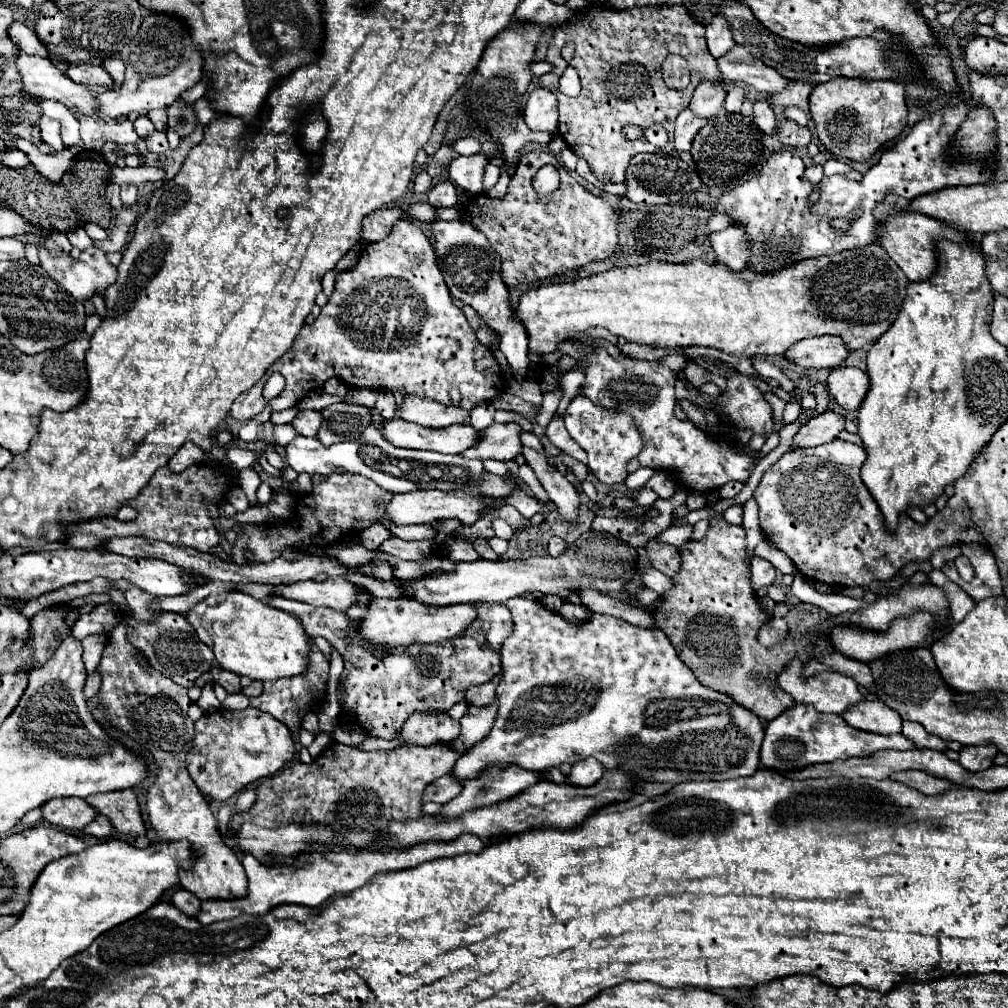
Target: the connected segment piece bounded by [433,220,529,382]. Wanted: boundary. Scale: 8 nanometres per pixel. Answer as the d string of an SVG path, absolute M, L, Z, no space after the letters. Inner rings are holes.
M453 220L453 222L435 222L433 224L433 240L435 240L435 260L445 278L445 284L453 298L469 304L489 328L493 328L499 338L499 350L507 358L509 366L515 372L515 380L523 382L525 372L529 366L527 360L527 330L523 322L519 322L511 302L509 302L509 288L501 280L501 258L495 254L491 244L487 242L485 234L475 230L475 226L467 220Z

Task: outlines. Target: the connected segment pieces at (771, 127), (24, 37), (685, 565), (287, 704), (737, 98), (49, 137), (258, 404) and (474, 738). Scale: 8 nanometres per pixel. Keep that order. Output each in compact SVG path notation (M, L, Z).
M759 94L757 96L757 102L753 104L753 122L765 132L765 134L775 134L775 128L777 128L777 118L773 114L773 108L771 104Z
M13 22L7 30L11 42L15 42L25 54L39 54L39 56L47 56L47 50L43 50L43 44L35 38L33 30L29 26L25 26L23 22Z
M715 516L709 520L709 530L701 540L689 540L679 548L681 566L679 572L671 578L673 590L661 596L659 608L653 610L655 628L663 630L671 640L677 656L691 668L695 678L715 690L733 698L735 704L751 710L765 722L777 718L783 710L793 704L793 698L785 690L779 690L776 676L783 667L795 656L795 644L791 634L771 648L761 646L757 642L757 632L761 626L769 624L769 614L759 606L757 594L751 588L751 568L749 554L745 544L745 530L741 526L729 524L723 516Z
M311 644L307 674L301 674L301 676L295 676L295 678L279 678L279 680L265 682L263 694L257 696L257 698L251 698L251 706L259 708L261 712L271 714L279 722L283 722L291 732L297 732L301 728L301 718L307 712L319 712L319 708L323 706L323 696L325 696L325 690L327 690L327 678L329 678L329 662L317 650L317 646Z
M729 88L723 108L725 108L729 114L739 112L739 110L741 110L741 104L743 104L743 94L745 94L745 92L743 92L741 88Z
M47 116L41 118L41 138L43 142L47 142L53 150L63 150L63 142L61 142L61 136L59 136L59 124Z
M267 374L249 392L245 392L243 396L237 398L237 402L233 406L233 412L231 412L231 416L235 420L251 420L253 416L257 416L267 406L265 398L261 396L261 390L263 390L265 382L267 382Z
M499 702L487 706L487 708L477 708L477 706L469 706L467 714L459 720L463 726L463 734L451 742L451 748L459 754L465 754L475 742L483 740L487 736L487 732L491 730L493 722L495 722L495 714L497 714L497 706Z

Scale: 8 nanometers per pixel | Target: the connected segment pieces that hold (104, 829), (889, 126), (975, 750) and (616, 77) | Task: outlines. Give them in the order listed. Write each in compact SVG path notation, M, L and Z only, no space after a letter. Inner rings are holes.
M101 814L89 826L85 826L83 832L91 834L91 836L97 836L97 838L111 838L111 836L115 836L115 830L113 830L111 822L105 816L101 816Z
M833 78L827 84L817 84L809 96L809 110L815 122L815 134L819 142L837 158L867 162L873 154L893 138L901 134L907 126L907 104L905 86L895 80L863 80L863 78Z
M979 744L979 746L965 746L959 752L959 764L967 768L969 772L987 770L993 764L993 758L997 754L997 748L991 744Z
M681 5L649 6L649 8L629 8L613 10L599 6L599 14L587 14L595 6L587 6L575 12L575 18L559 26L549 44L547 60L555 64L555 70L541 76L543 88L555 92L559 100L559 134L567 146L581 158L587 160L591 172L605 182L625 182L625 170L629 160L639 152L671 152L671 140L665 148L653 146L647 138L627 140L621 130L627 124L649 128L661 124L669 138L675 130L675 118L681 110L689 106L695 86L701 78L717 80L721 78L715 58L711 58L705 44L705 28L691 18L687 8ZM567 42L575 42L575 56L571 66L581 78L581 94L569 98L559 92L559 78L567 68L561 58L561 48ZM669 54L679 54L689 62L691 82L685 90L671 90L661 78L661 64Z

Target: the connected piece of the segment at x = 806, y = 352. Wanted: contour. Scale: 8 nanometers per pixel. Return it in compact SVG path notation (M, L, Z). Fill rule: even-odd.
M815 336L801 342L795 342L791 350L783 354L783 358L803 370L811 368L835 368L847 358L847 348L841 338L833 336Z

